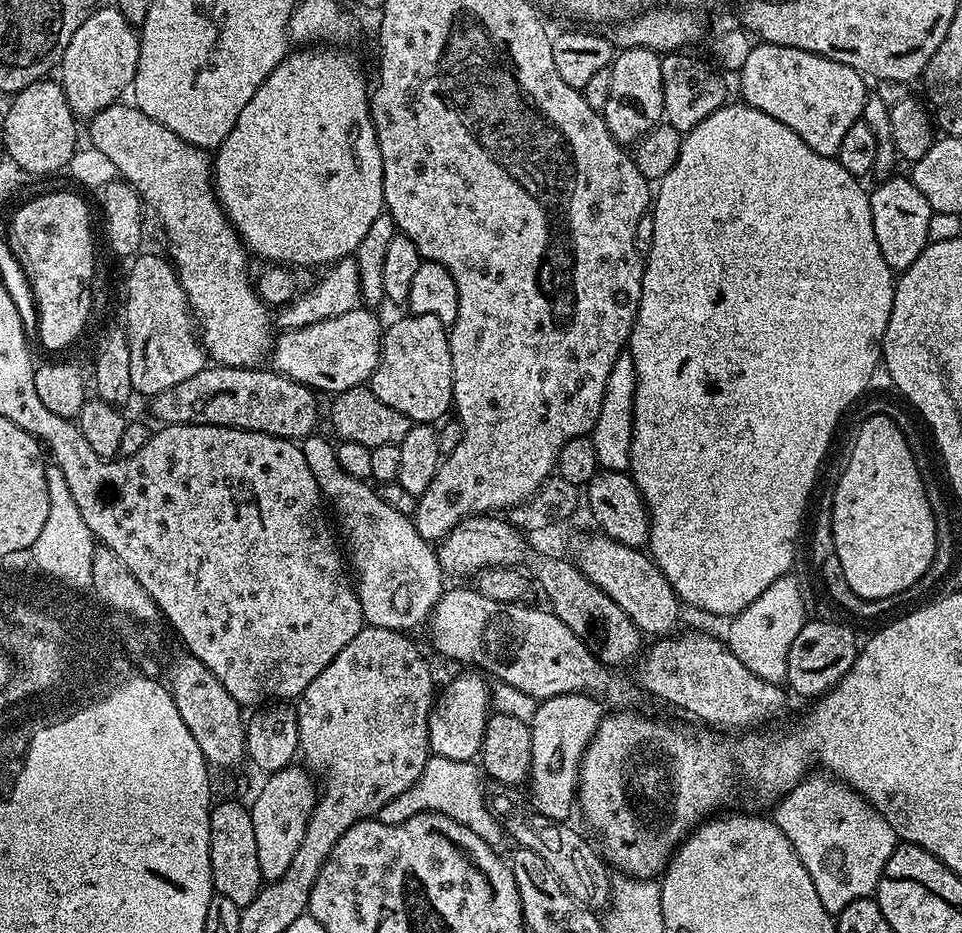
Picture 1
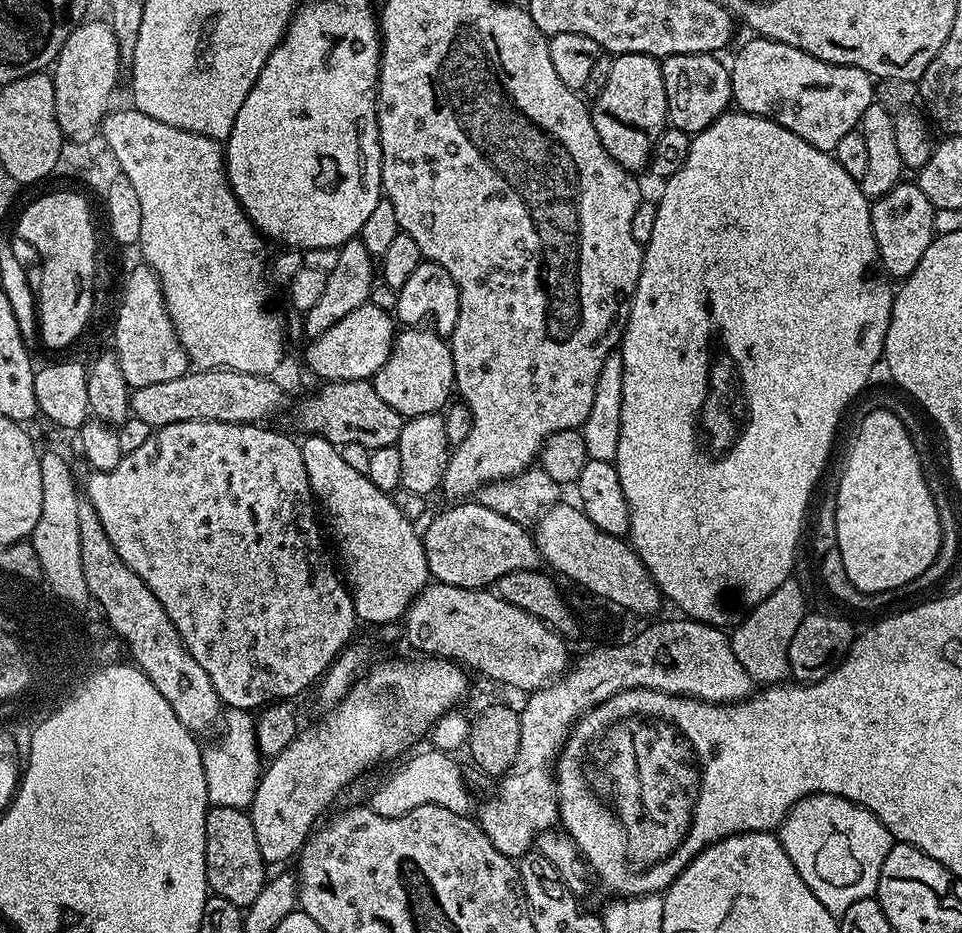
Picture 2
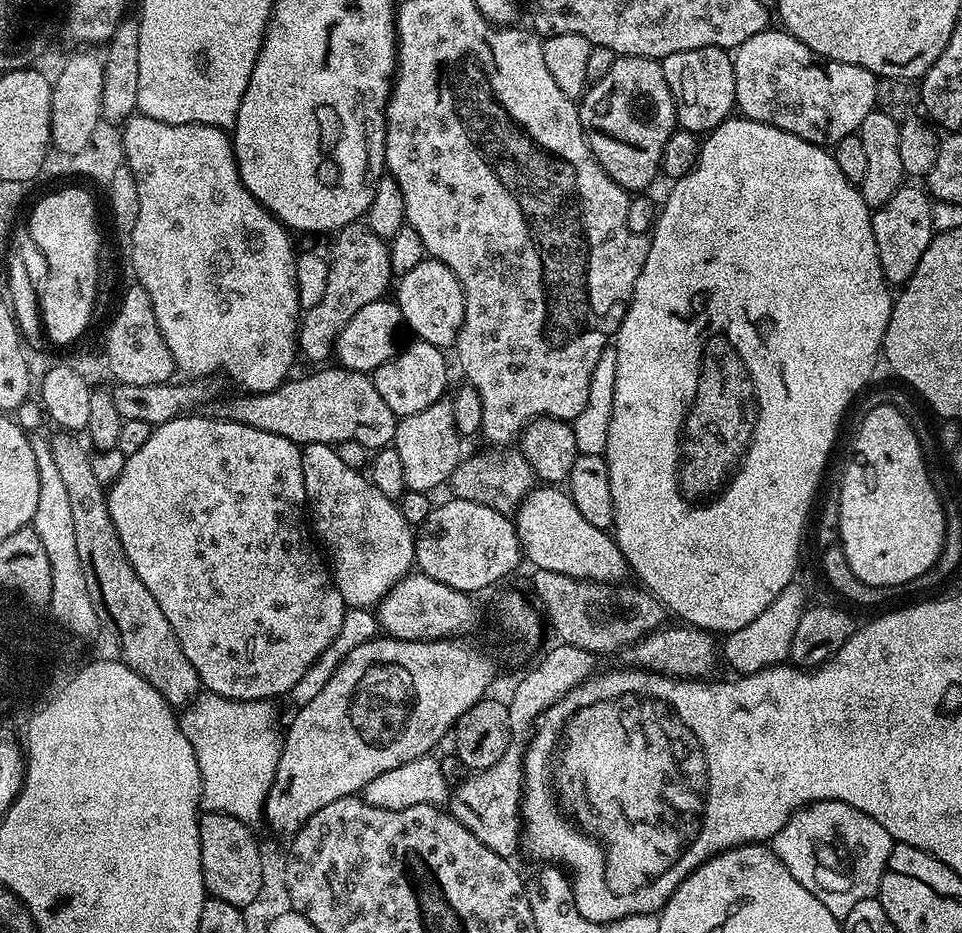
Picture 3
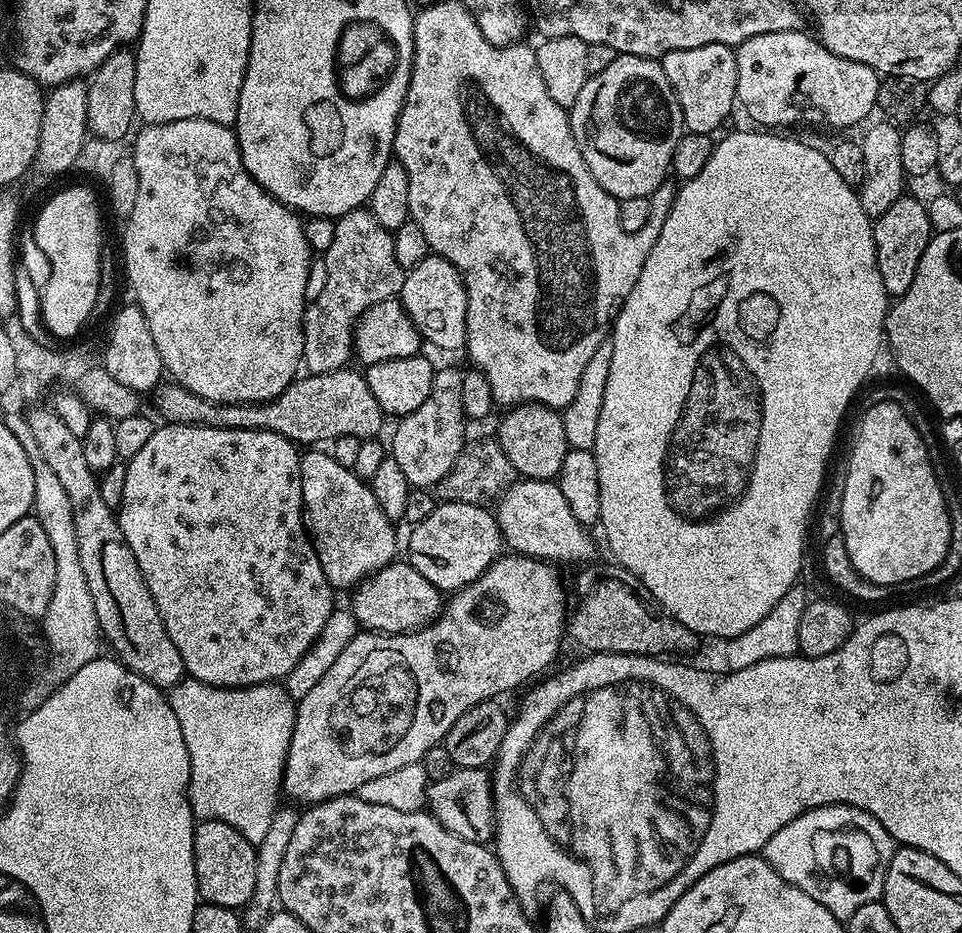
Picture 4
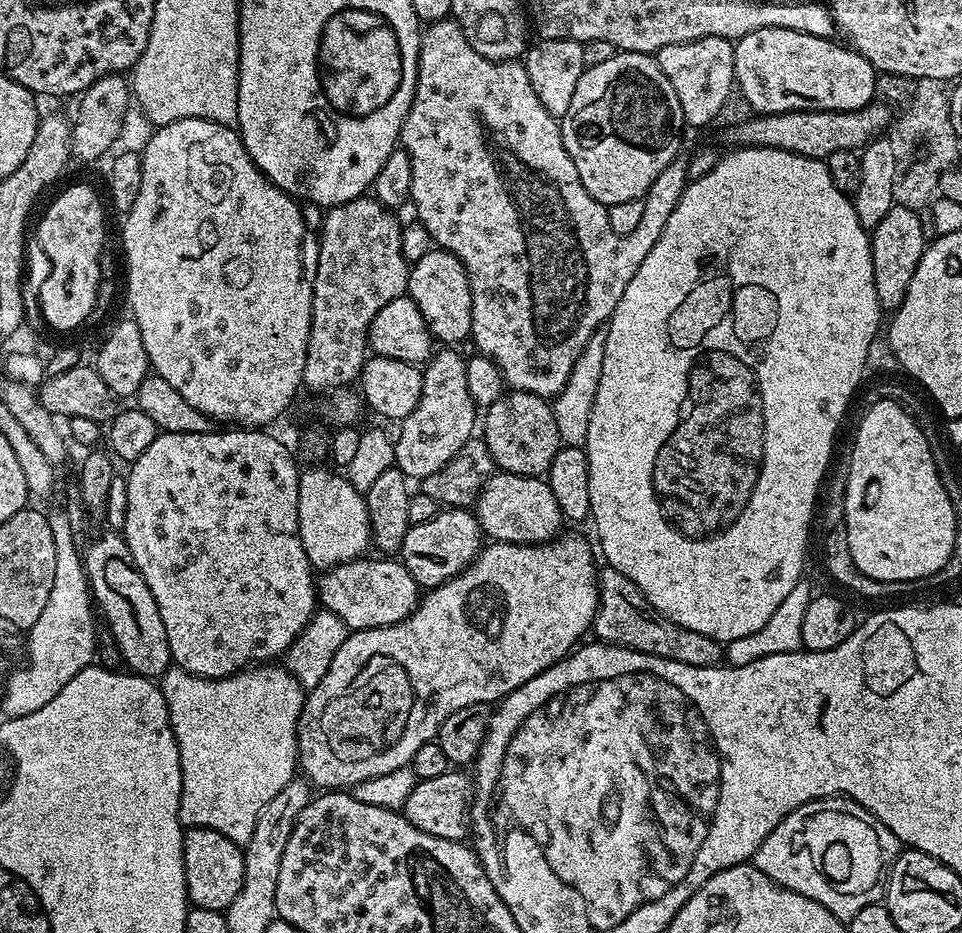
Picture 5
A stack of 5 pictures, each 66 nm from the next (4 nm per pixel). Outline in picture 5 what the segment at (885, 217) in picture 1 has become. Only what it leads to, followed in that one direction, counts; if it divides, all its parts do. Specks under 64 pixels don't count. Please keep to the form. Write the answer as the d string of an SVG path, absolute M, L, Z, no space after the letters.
M896 204L888 211L886 218L882 218L882 222L878 222L878 226L871 229L870 239L872 241L872 261L874 262L874 290L878 290L878 302L885 313L891 314L896 311L898 306L902 306L902 302L906 298L906 290L910 286L910 278L914 278L914 270L924 253L926 247L924 228L926 232L926 224L925 221L923 224L920 219L922 219L921 213L910 210L901 204Z

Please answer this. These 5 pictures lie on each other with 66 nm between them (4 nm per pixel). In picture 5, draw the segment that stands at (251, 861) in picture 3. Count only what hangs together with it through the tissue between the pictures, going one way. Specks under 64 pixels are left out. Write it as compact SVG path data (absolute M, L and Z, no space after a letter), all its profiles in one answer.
M190 828L184 833L184 869L188 903L193 908L224 912L242 890L246 862L244 848L230 842L226 834L209 828Z

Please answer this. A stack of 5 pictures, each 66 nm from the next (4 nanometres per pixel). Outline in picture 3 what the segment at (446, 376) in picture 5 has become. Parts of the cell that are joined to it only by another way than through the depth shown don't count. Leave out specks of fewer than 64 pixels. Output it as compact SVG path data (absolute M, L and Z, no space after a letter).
M442 398L434 402L434 406L426 406L426 410L418 410L418 414L403 417L396 425L396 439L394 446L398 450L398 458L402 458L402 471L406 474L406 489L409 492L435 493L435 488L442 484L447 485L452 471L459 466L462 453L460 453L462 437L454 426L454 410L451 399Z

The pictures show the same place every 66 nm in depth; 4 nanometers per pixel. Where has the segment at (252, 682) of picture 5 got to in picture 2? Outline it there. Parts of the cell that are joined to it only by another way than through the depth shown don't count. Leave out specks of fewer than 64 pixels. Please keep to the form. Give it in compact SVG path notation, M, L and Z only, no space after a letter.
M228 708L222 716L223 724L220 737L202 752L208 802L214 808L230 806L248 810L251 809L262 771L262 755L255 738L256 716L242 708Z

